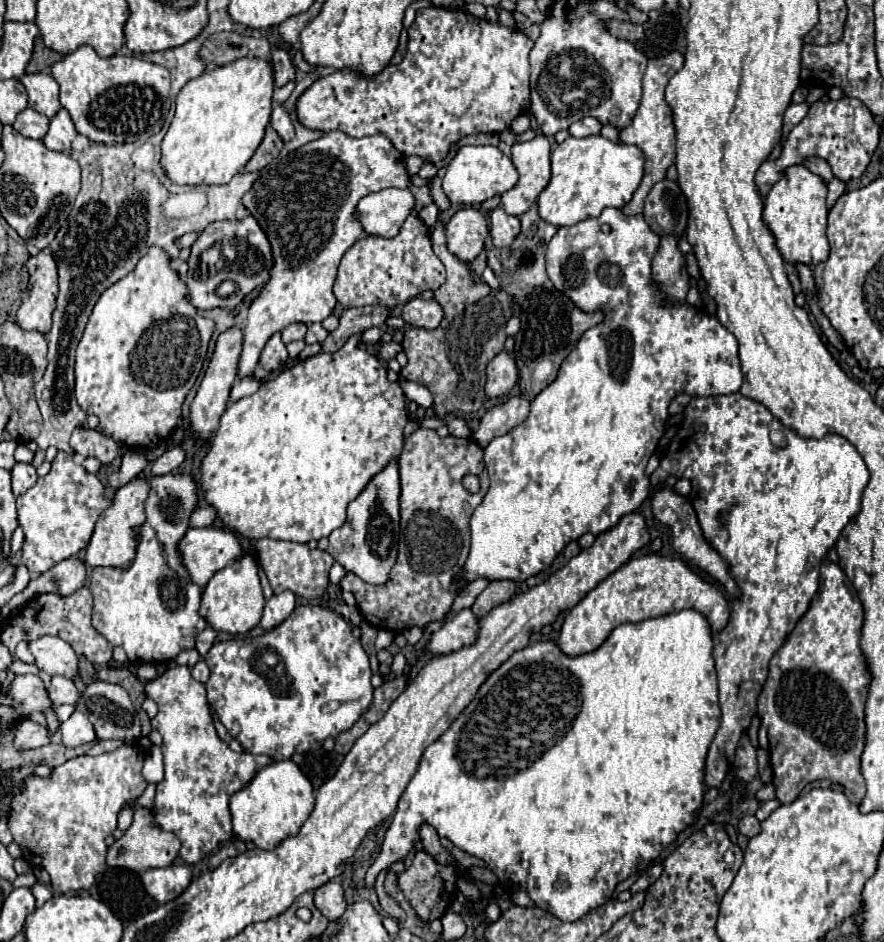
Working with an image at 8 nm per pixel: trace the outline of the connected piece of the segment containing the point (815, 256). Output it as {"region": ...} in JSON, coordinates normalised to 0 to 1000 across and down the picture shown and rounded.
{"region":[[[895,176],[888,180],[886,189],[870,202],[863,221],[863,234],[879,255],[879,263],[886,276],[895,282],[913,280],[924,282],[938,274],[938,257],[933,251],[936,242],[936,219],[933,219],[936,197],[911,176]]]}

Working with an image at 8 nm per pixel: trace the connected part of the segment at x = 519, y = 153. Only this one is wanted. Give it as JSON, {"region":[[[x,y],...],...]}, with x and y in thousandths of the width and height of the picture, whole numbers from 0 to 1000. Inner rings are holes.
{"region":[[[605,144],[601,151],[585,151],[578,157],[578,170],[587,183],[587,195],[567,208],[574,227],[589,229],[598,225],[612,202],[623,191],[621,149]]]}

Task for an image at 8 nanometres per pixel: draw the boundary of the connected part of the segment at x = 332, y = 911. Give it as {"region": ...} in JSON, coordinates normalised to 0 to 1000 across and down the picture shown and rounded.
{"region":[[[370,936],[363,943],[359,943],[354,955],[359,966],[374,979],[381,979],[393,964],[393,951],[383,936]]]}

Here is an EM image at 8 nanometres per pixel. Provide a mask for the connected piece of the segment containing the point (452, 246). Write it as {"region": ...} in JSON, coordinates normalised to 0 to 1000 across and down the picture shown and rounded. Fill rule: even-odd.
{"region":[[[519,221],[503,240],[506,263],[521,278],[533,280],[546,265],[551,253],[551,234],[540,221]]]}

